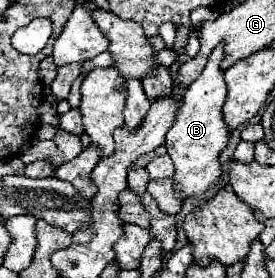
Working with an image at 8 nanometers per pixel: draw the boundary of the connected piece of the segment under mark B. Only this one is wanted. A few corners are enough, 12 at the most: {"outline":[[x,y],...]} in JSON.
{"outline":[[224,44],[186,88],[166,134],[174,188],[204,194],[230,138]]}

